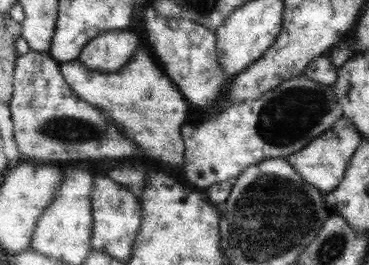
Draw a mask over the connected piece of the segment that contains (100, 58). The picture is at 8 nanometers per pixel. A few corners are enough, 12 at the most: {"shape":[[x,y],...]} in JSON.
{"shape":[[130,30],[90,39],[77,60],[111,73],[126,65],[139,46]]}

